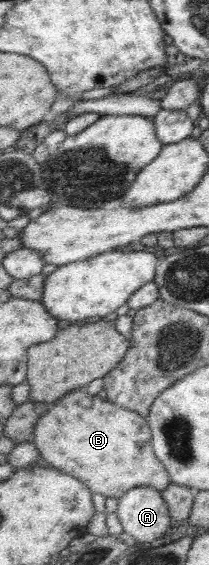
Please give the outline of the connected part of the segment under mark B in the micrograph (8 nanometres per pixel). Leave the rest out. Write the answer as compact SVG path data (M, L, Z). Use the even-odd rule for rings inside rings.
M85 388L70 393L54 403L54 408L43 416L36 425L35 443L40 449L41 456L66 474L82 478L90 486L94 493L101 493L106 497L121 499L129 490L138 487L154 487L160 491L166 490L172 485L172 475L166 468L157 451L153 447L152 426L148 418L142 418L140 413L134 410L130 412L124 406L114 404L110 399L104 400L98 395L90 395L84 392Z

